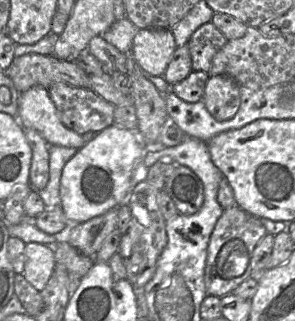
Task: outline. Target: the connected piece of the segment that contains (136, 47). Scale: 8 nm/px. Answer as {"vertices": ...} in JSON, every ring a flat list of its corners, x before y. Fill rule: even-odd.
{"vertices":[[142,28,134,37,131,56,142,71,163,76,176,48,172,29]]}

